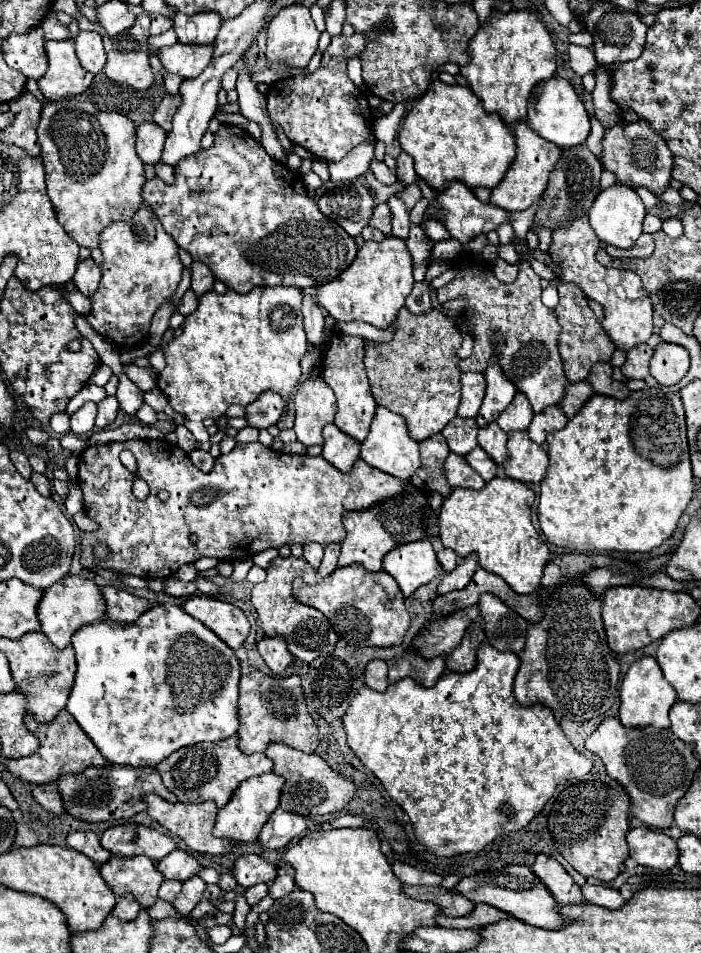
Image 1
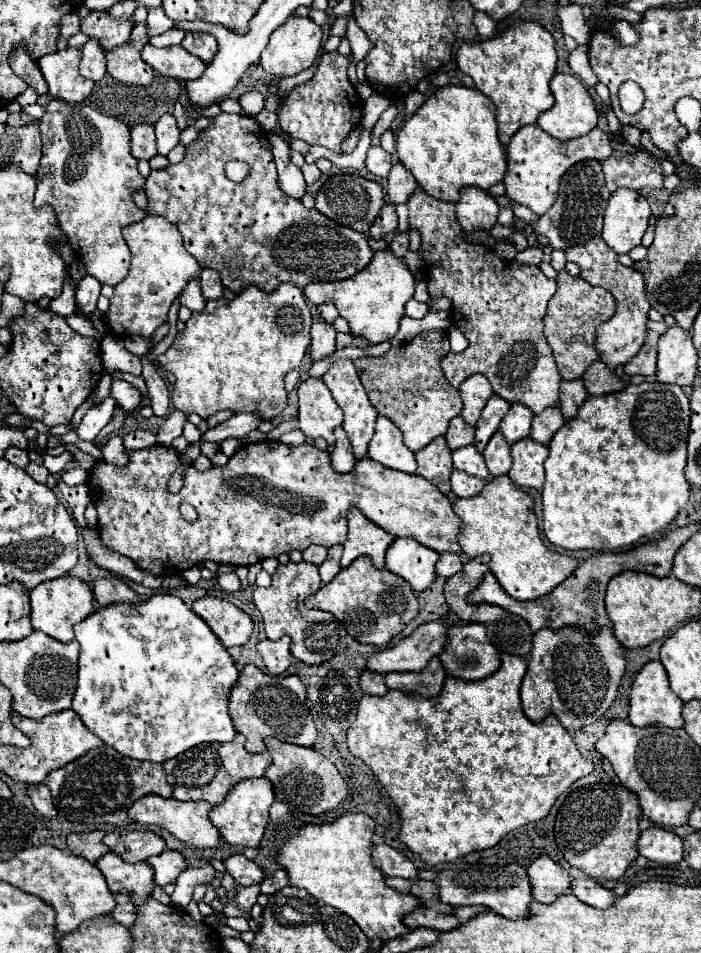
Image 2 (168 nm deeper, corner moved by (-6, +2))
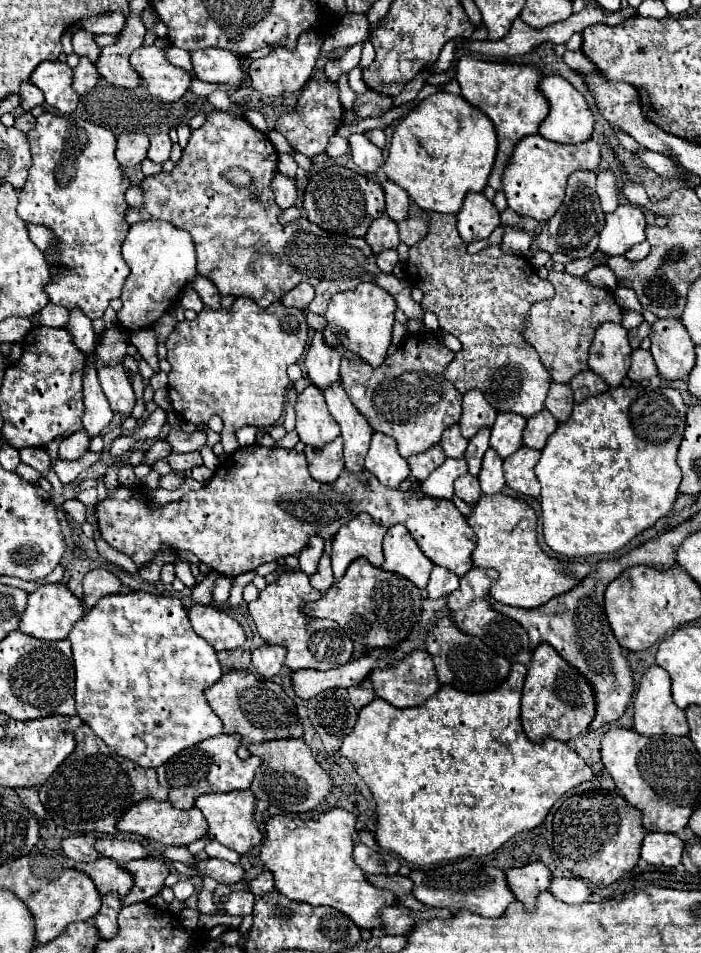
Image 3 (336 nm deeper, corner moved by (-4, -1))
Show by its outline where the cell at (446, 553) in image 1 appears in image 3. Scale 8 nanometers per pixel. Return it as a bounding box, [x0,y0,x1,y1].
[427,566,459,598]

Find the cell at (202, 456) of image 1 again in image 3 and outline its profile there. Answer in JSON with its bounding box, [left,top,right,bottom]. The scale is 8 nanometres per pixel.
[185,466,213,482]

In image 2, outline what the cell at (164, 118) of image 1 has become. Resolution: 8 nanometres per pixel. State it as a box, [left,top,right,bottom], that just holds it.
[155,113,179,155]

